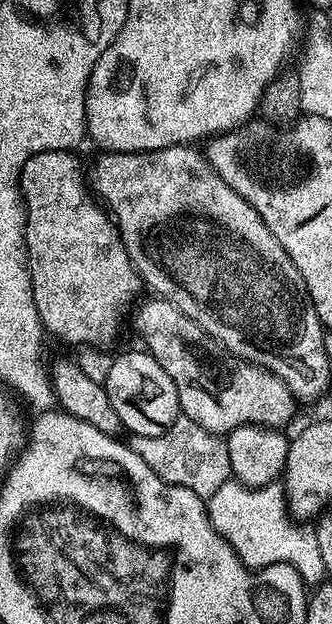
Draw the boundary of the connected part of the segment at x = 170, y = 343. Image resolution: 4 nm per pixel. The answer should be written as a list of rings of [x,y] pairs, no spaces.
[[[163,299],[145,303],[136,321],[144,332],[147,352],[174,379],[180,411],[206,431],[217,435],[233,433],[243,425],[262,425],[283,430],[296,413],[297,398],[270,371],[234,357],[220,342],[208,335],[194,319]]]

